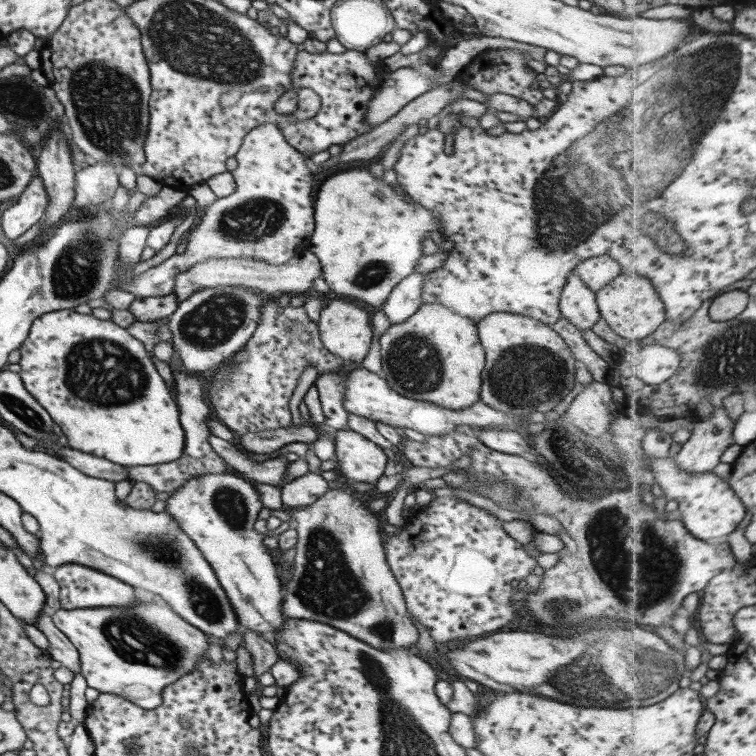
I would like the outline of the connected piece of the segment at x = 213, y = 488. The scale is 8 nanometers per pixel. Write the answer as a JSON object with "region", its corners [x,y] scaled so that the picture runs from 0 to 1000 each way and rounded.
{"region":[[[272,626],[267,630],[251,631],[226,652],[220,661],[220,677],[237,693],[237,697],[254,713],[254,717],[266,728],[270,738],[278,745],[283,759],[302,787],[302,794],[310,803],[316,820],[319,835],[339,836],[349,841],[357,852],[364,854],[362,836],[372,832],[374,815],[372,799],[377,767],[370,761],[370,753],[364,743],[362,730],[347,720],[349,706],[336,700],[341,679],[348,672],[345,656],[336,642],[325,632],[315,631],[310,626]]]}

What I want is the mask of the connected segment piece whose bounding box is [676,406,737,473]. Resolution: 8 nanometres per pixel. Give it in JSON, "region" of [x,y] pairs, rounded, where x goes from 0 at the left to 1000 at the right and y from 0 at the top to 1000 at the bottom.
{"region":[[[959,537],[944,538],[938,554],[926,557],[894,603],[898,619],[914,626],[942,624],[972,585],[975,561],[968,556],[970,550]]]}

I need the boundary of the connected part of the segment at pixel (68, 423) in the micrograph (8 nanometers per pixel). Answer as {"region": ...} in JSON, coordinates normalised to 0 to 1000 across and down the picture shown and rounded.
{"region":[[[99,409],[61,413],[60,417],[45,423],[38,435],[37,447],[29,454],[25,462],[28,466],[28,476],[22,479],[22,481],[28,485],[25,492],[26,501],[29,501],[34,517],[63,545],[67,553],[71,553],[71,560],[85,569],[85,574],[87,574],[87,579],[90,579],[90,585],[93,585],[93,591],[169,618],[214,612],[222,614],[241,603],[246,577],[237,558],[237,537],[233,534],[231,526],[229,525],[230,520],[222,516],[214,497],[212,497],[201,476],[193,467],[188,452],[177,447],[168,434],[151,429],[151,425],[146,422],[132,422],[124,418],[124,415],[103,414]]]}

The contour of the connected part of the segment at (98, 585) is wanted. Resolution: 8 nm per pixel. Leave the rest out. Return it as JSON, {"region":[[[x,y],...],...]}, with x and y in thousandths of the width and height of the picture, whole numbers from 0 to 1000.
{"region":[[[81,746],[69,754],[73,766],[79,774],[79,796],[85,807],[98,807],[99,804],[124,803],[173,803],[185,796],[185,790],[180,790],[177,776],[107,746]]]}

